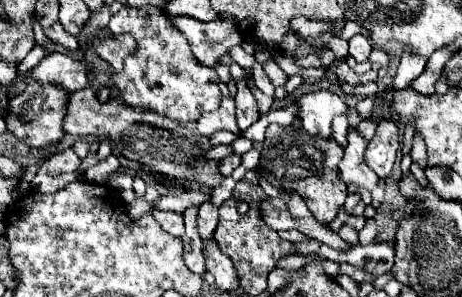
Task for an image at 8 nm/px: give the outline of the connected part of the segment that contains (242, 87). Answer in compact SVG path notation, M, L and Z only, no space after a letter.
M236 81L236 89L238 89L238 93L234 97L234 101L236 101L236 123L244 131L260 117L260 113L258 113L254 95L246 87L246 81Z

